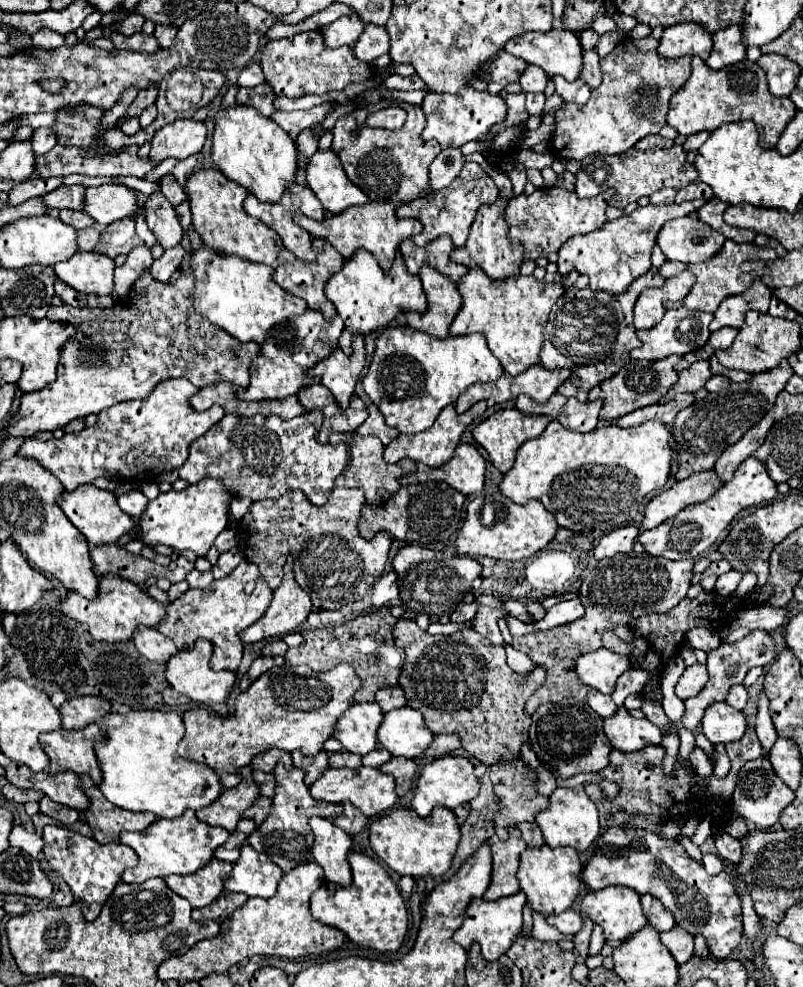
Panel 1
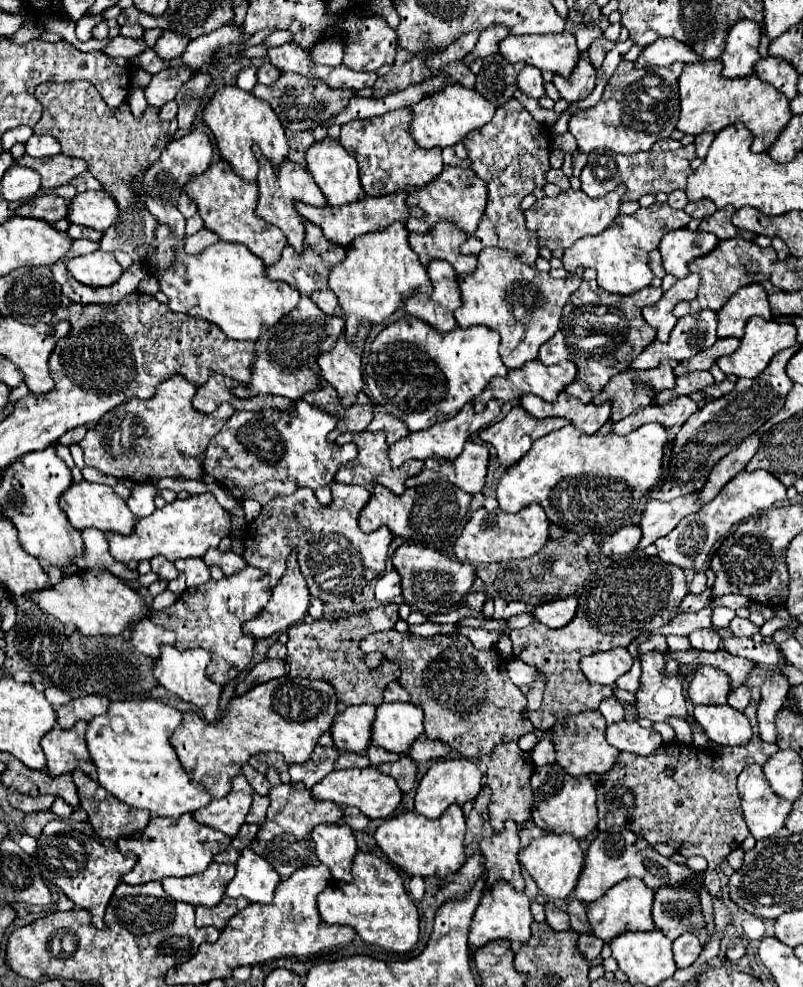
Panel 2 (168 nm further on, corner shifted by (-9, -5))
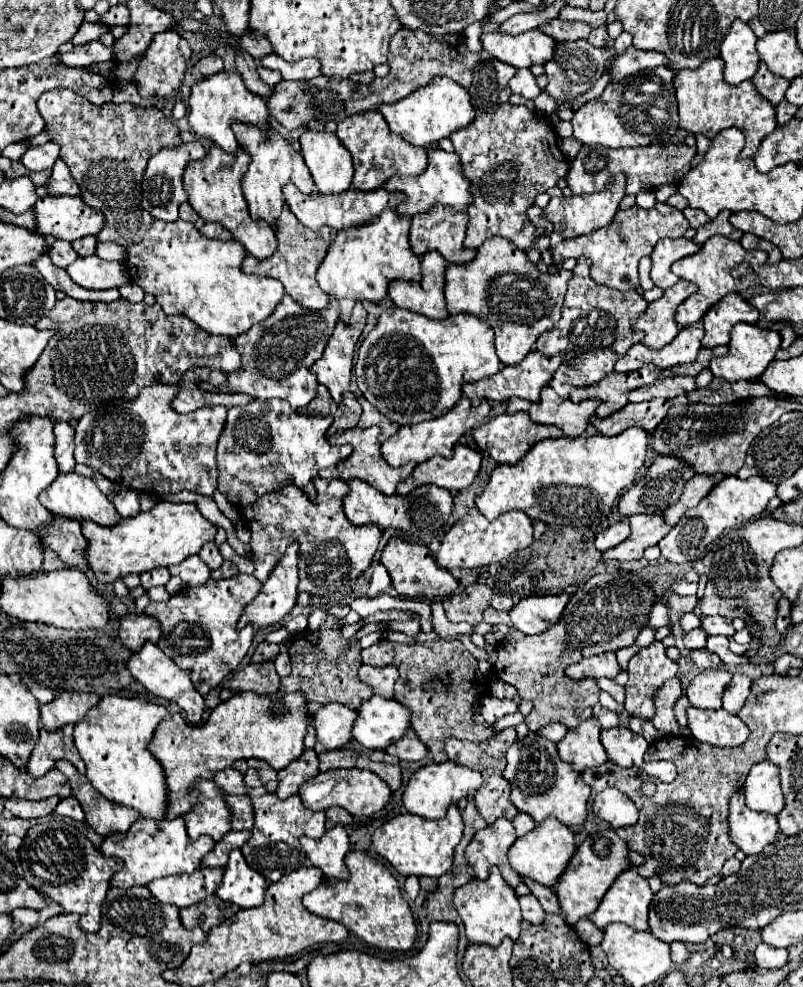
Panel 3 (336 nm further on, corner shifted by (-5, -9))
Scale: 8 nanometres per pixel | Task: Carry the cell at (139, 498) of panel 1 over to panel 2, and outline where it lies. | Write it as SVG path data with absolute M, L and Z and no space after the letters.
M159 480L159 484L139 484L131 490L131 496L127 500L129 510L137 516L137 518L145 518L155 510L155 496L159 490L163 488L175 488L177 484L173 484L173 480Z

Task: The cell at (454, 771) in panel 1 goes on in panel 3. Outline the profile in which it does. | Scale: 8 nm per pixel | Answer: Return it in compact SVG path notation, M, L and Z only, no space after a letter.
M451 760L441 762L441 764L429 764L429 766L419 768L419 770L409 778L409 782L407 782L407 786L405 786L405 792L403 792L403 806L405 806L411 814L437 820L437 818L443 818L443 816L445 816L449 804L455 804L455 802L459 802L461 798L471 796L481 784L483 784L481 774L479 774L477 770L467 768L467 766L455 764L455 762L451 762Z

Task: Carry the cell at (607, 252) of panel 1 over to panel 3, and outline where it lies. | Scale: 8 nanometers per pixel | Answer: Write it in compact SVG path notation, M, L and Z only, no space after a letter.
M657 202L651 210L631 206L627 210L619 210L611 226L607 226L607 230L595 230L595 234L583 234L583 238L561 240L555 248L549 248L549 252L557 264L561 264L567 258L585 256L591 260L593 280L597 284L603 284L615 290L633 290L639 286L637 262L643 256L649 256L653 252L653 246L661 238L679 238L685 234L687 228L689 228L689 222L685 220L685 216L667 204Z

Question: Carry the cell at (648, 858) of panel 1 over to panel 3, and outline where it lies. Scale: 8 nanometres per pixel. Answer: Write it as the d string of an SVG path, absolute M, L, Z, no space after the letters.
M613 828L603 830L595 836L589 836L577 848L577 854L567 864L567 874L563 874L563 878L559 878L557 886L553 888L557 894L557 900L559 900L561 912L563 912L569 926L573 926L581 918L587 918L599 906L601 898L605 896L609 886L615 882L617 874L621 870L629 868L627 852L629 850L627 850L625 840L621 840Z

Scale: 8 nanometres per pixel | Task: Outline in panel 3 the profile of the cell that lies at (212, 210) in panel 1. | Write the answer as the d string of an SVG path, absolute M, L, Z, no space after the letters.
M213 144L203 160L191 160L187 164L185 174L183 174L183 184L189 194L189 204L197 210L197 214L205 222L223 224L233 234L233 240L241 242L249 254L263 260L275 252L277 238L275 238L273 228L267 222L259 222L249 216L247 200L241 190L241 178L247 172L247 166L249 166L247 150L239 148L237 152L229 154Z

